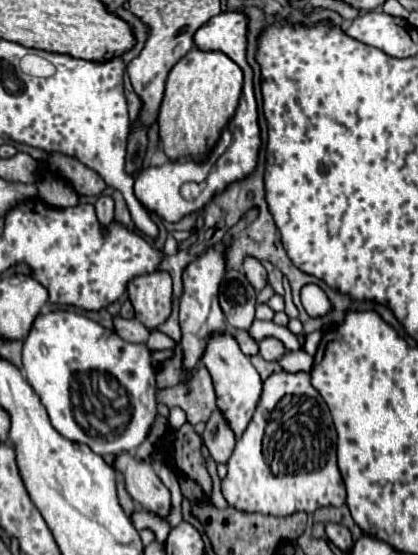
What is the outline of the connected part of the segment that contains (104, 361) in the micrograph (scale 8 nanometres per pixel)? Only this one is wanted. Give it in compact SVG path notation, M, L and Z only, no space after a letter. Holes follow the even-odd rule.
M54 310L46 314L38 314L32 322L32 328L24 340L22 348L22 364L26 370L26 378L34 392L40 396L44 408L48 410L52 426L66 436L68 440L88 444L96 454L118 454L118 452L134 452L146 438L148 428L156 418L156 376L152 370L152 352L146 344L130 344L124 342L114 330L100 326L98 322L66 310ZM84 370L100 370L114 376L126 390L130 398L130 422L118 432L114 438L106 440L102 436L88 436L72 414L70 390L74 382L74 372Z

